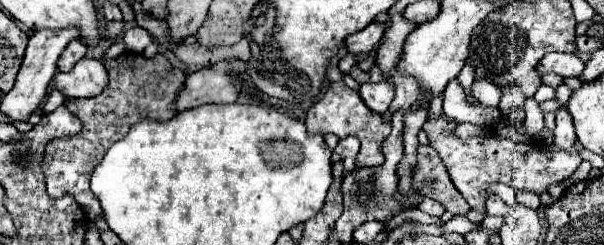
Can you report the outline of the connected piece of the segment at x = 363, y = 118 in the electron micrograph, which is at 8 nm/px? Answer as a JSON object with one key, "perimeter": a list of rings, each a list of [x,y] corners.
{"perimeter":[[[342,81],[332,83],[328,87],[328,91],[324,93],[324,97],[308,109],[306,127],[310,133],[320,133],[320,135],[336,133],[340,139],[348,137],[348,135],[356,135],[362,141],[360,153],[356,157],[356,167],[374,167],[374,165],[380,165],[384,161],[384,155],[380,151],[380,143],[388,137],[388,133],[392,129],[388,125],[388,121],[384,121],[384,115],[370,111],[366,107],[366,103],[360,99],[360,95],[354,89],[346,87]]]}

